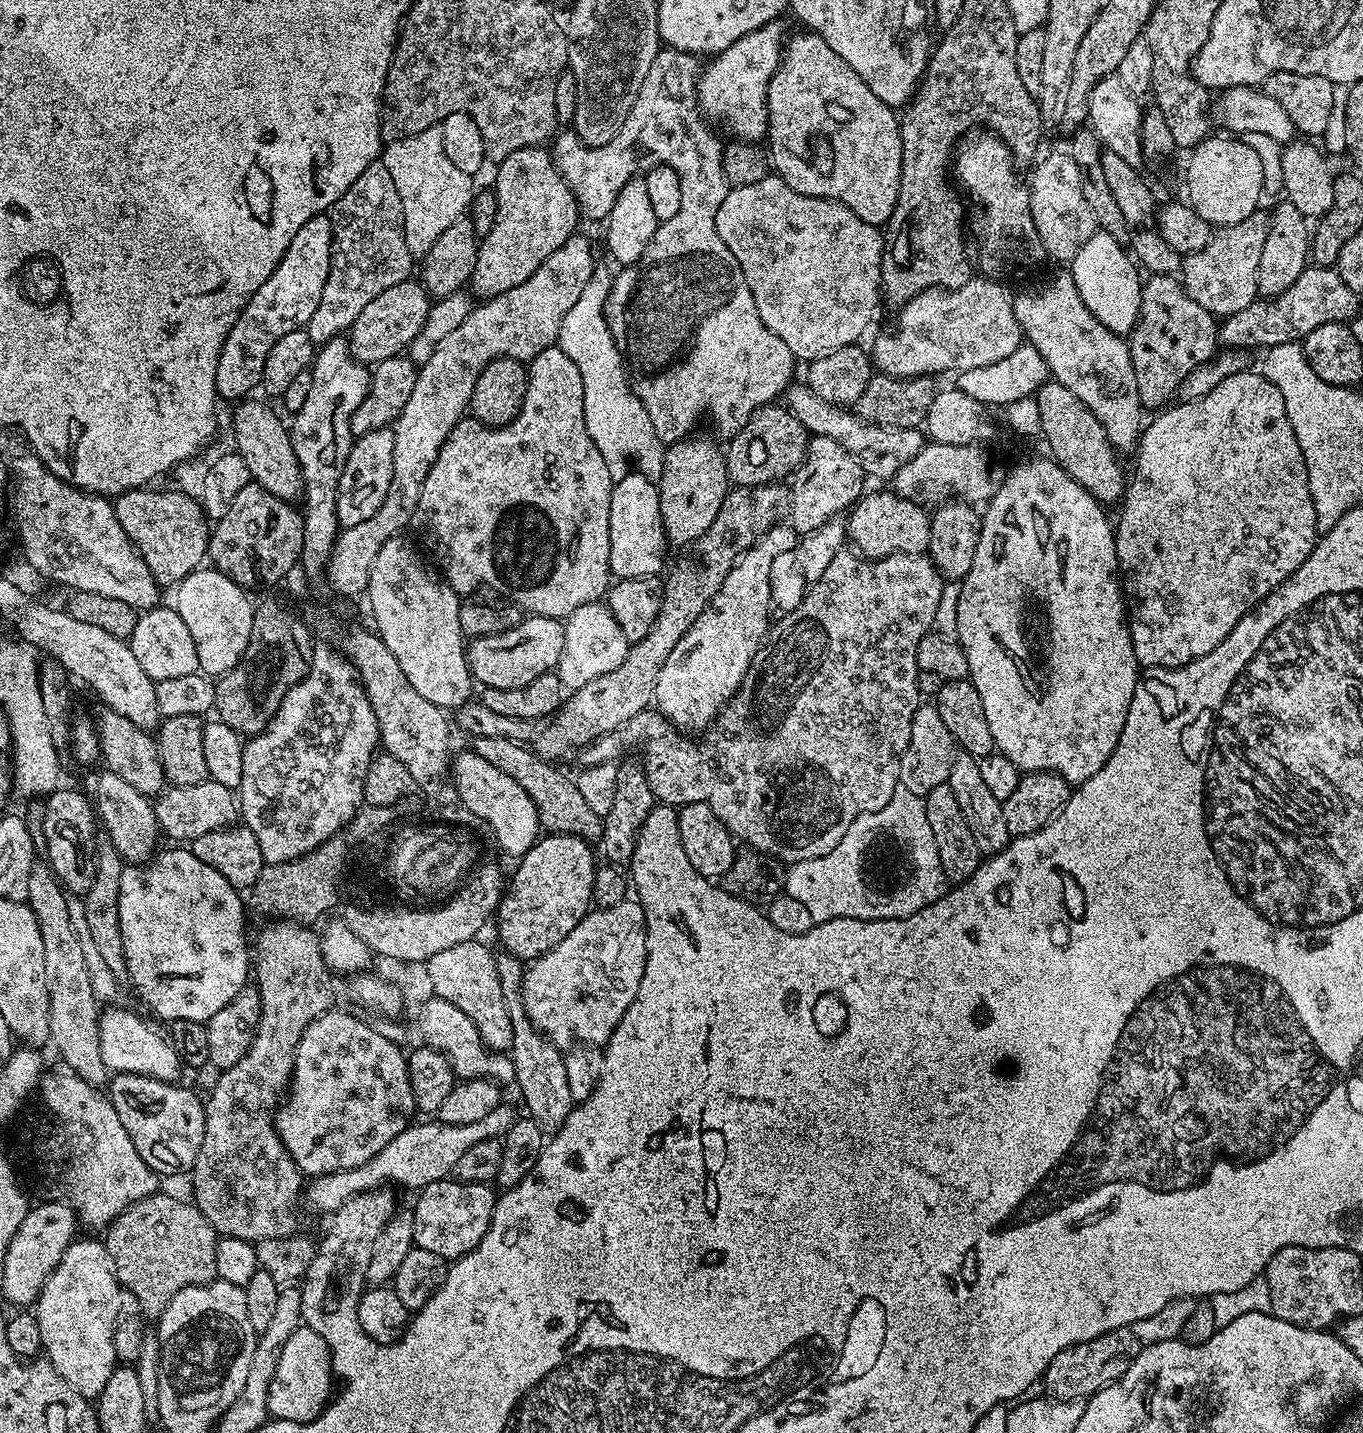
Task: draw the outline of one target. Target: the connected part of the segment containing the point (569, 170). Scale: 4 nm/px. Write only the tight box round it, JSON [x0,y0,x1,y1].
[551,134,637,221]

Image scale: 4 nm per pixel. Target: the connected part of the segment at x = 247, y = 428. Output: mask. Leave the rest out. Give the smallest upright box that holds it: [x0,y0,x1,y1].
[236,412,304,502]

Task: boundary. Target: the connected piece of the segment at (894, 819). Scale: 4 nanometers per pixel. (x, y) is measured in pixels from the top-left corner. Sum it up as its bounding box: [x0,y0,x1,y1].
[784,787,946,921]

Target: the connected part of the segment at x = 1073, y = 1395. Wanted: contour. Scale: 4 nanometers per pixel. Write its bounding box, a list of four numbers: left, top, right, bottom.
[1042,1328,1142,1401]

